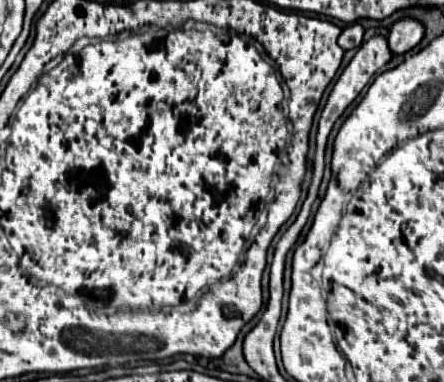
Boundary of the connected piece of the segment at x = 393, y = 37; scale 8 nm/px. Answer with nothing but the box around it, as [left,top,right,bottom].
[388,17,424,55]

